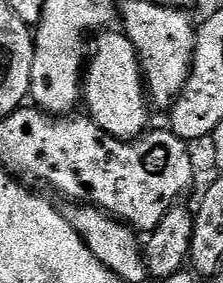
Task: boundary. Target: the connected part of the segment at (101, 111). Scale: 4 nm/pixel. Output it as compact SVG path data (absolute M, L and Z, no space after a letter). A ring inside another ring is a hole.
M121 30L99 31L96 39L98 41L95 44L93 41L88 63L84 68L85 111L108 134L121 140L134 140L147 131L146 119L150 116L151 108L138 51Z

